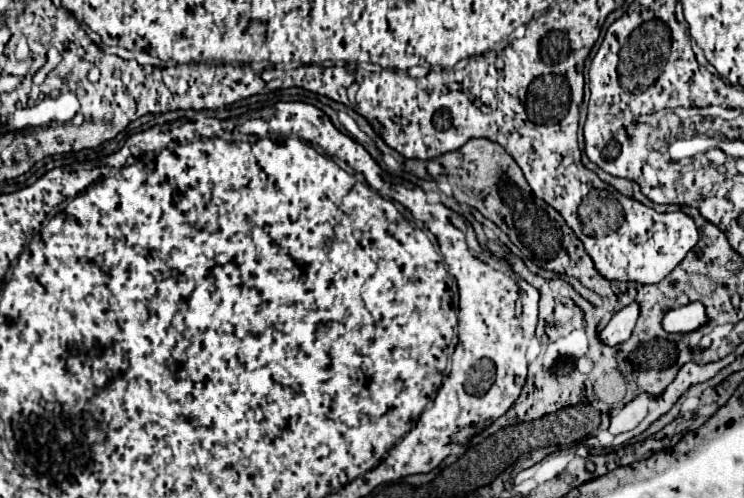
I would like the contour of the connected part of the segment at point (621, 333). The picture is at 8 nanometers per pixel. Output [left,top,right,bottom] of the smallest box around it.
[601,303,639,345]

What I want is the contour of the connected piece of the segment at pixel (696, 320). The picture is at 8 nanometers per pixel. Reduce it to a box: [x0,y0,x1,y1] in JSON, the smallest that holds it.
[661,303,707,333]

